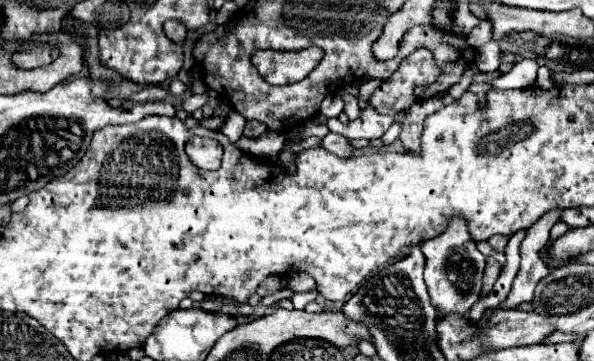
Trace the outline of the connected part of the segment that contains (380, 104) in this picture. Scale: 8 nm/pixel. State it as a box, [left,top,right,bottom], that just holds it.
[369,48,441,116]

